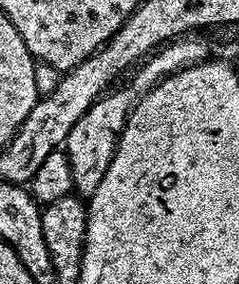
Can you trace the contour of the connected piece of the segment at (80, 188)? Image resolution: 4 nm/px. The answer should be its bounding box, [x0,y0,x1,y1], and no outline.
[64,37,210,197]

